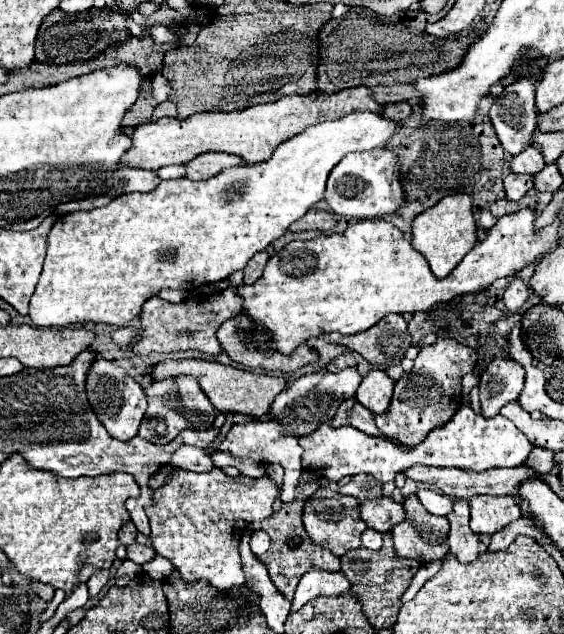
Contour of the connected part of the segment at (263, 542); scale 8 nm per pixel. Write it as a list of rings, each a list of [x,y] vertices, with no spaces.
[[[260,529],[260,531],[254,531],[252,533],[252,539],[250,539],[250,549],[256,557],[260,557],[262,553],[266,553],[270,547],[270,537]]]

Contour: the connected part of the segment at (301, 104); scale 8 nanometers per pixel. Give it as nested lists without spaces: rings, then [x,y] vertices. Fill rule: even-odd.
[[[360,85],[330,95],[320,91],[314,91],[310,95],[286,95],[274,103],[264,103],[232,113],[196,113],[188,119],[162,117],[156,123],[134,127],[134,133],[130,135],[132,147],[124,153],[122,165],[156,171],[166,165],[188,163],[200,153],[208,151],[232,153],[246,159],[248,163],[260,163],[266,161],[282,141],[288,141],[290,137],[302,133],[302,129],[314,123],[334,121],[352,111],[372,111],[382,115],[382,103],[374,101],[372,89]]]

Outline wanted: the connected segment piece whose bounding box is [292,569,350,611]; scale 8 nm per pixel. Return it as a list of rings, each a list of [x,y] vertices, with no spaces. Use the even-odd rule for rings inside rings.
[[[308,569],[296,589],[292,611],[298,611],[300,607],[320,595],[340,595],[350,589],[350,581],[340,573],[332,571],[322,571],[322,569]]]

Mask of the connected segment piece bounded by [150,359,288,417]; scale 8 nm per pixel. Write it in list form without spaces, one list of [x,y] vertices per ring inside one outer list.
[[[184,359],[184,361],[166,361],[156,365],[156,369],[150,373],[152,379],[164,379],[164,377],[176,377],[176,375],[194,375],[200,381],[202,391],[210,397],[214,407],[224,413],[242,413],[252,417],[264,417],[270,411],[270,405],[274,397],[288,387],[288,381],[284,377],[274,377],[266,373],[254,373],[248,369],[236,369],[230,365],[222,365],[216,361],[204,361],[204,359]]]

